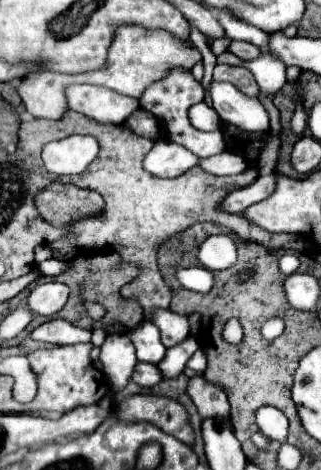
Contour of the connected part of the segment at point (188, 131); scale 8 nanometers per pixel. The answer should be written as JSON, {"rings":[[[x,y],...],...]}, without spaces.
{"rings":[[[175,68],[175,72],[171,72],[165,80],[159,80],[155,84],[151,84],[145,94],[143,94],[143,100],[141,100],[141,106],[145,110],[149,110],[157,120],[159,124],[163,126],[163,130],[167,132],[165,138],[171,140],[171,142],[177,142],[177,144],[183,144],[185,148],[189,148],[193,154],[197,154],[199,158],[207,158],[207,156],[213,156],[213,154],[219,154],[225,150],[225,140],[221,142],[221,132],[219,134],[205,134],[205,132],[199,132],[195,130],[191,124],[189,124],[189,118],[187,118],[187,110],[201,100],[201,94],[199,94],[199,84],[193,80],[191,72],[183,72],[181,68]]]}

